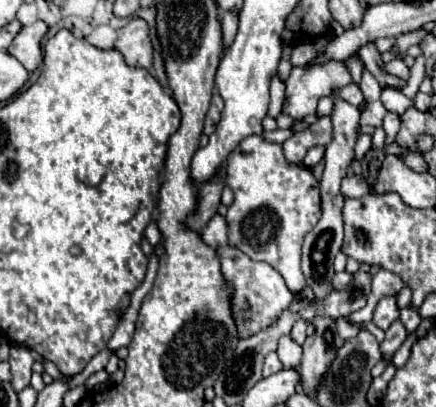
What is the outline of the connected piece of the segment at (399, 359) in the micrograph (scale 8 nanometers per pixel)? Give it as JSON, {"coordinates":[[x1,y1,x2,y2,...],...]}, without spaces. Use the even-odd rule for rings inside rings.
{"coordinates":[[410,335,406,341,404,341,404,345,396,351,396,357,392,359,392,363,394,363,394,367,396,369,400,369,406,361,408,361,408,357,410,357,410,347,412,347,412,343,416,341,416,337,414,335]]}

